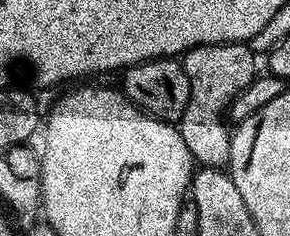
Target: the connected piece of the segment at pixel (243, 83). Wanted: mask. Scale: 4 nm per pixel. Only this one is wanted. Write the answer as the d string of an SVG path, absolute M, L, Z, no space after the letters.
M243 42L196 46L183 55L183 65L189 77L189 99L179 129L194 163L205 168L221 168L228 163L231 152L231 126L227 121L229 106L233 97L242 94L258 73L253 57L254 51Z

